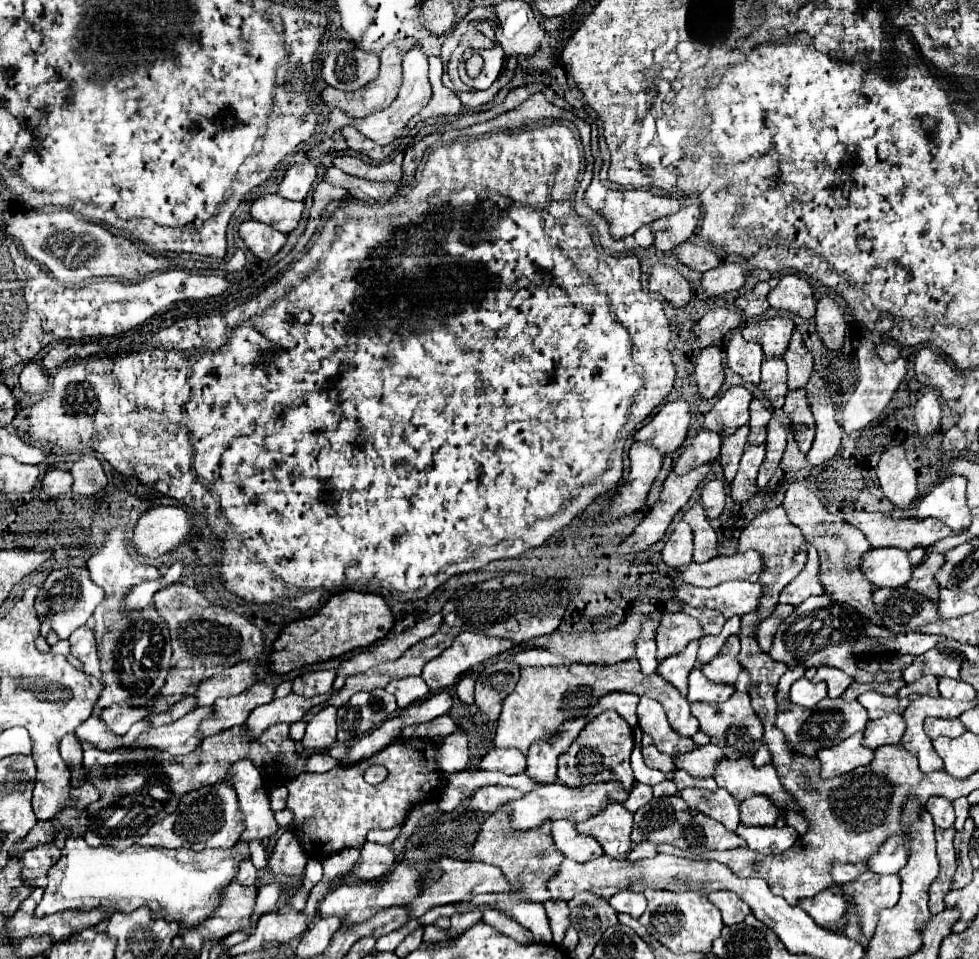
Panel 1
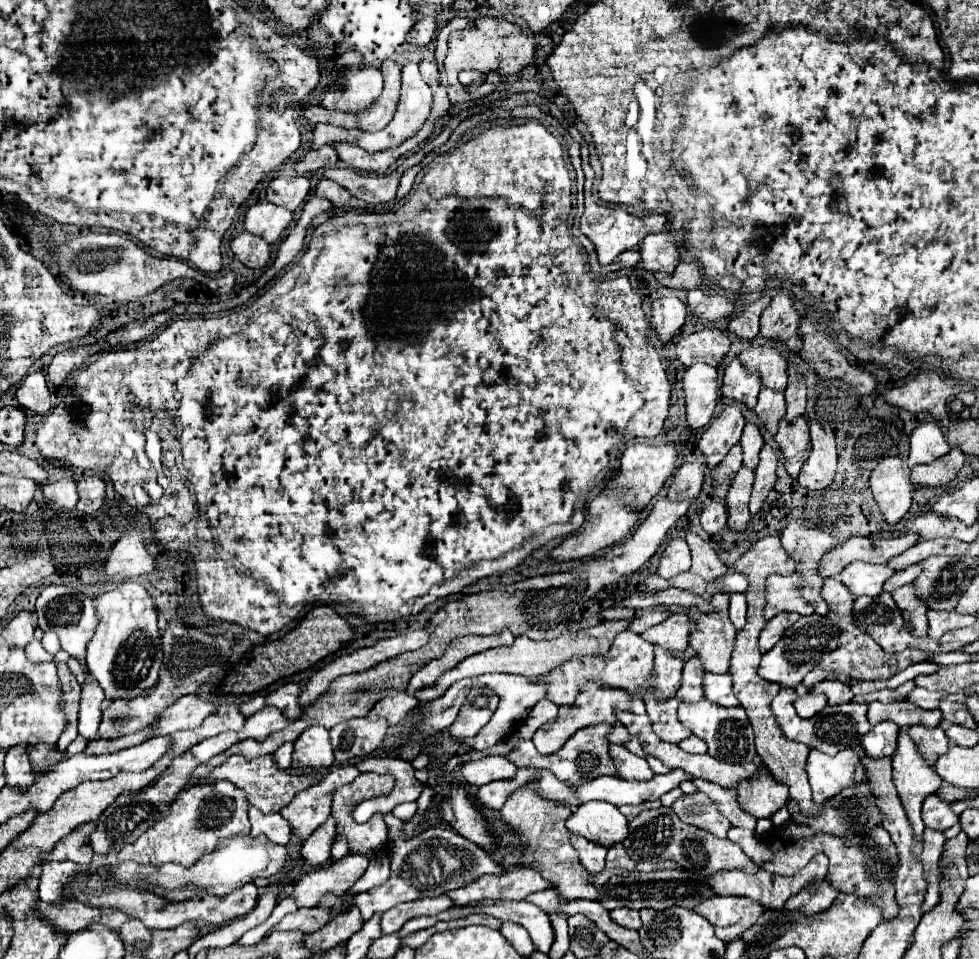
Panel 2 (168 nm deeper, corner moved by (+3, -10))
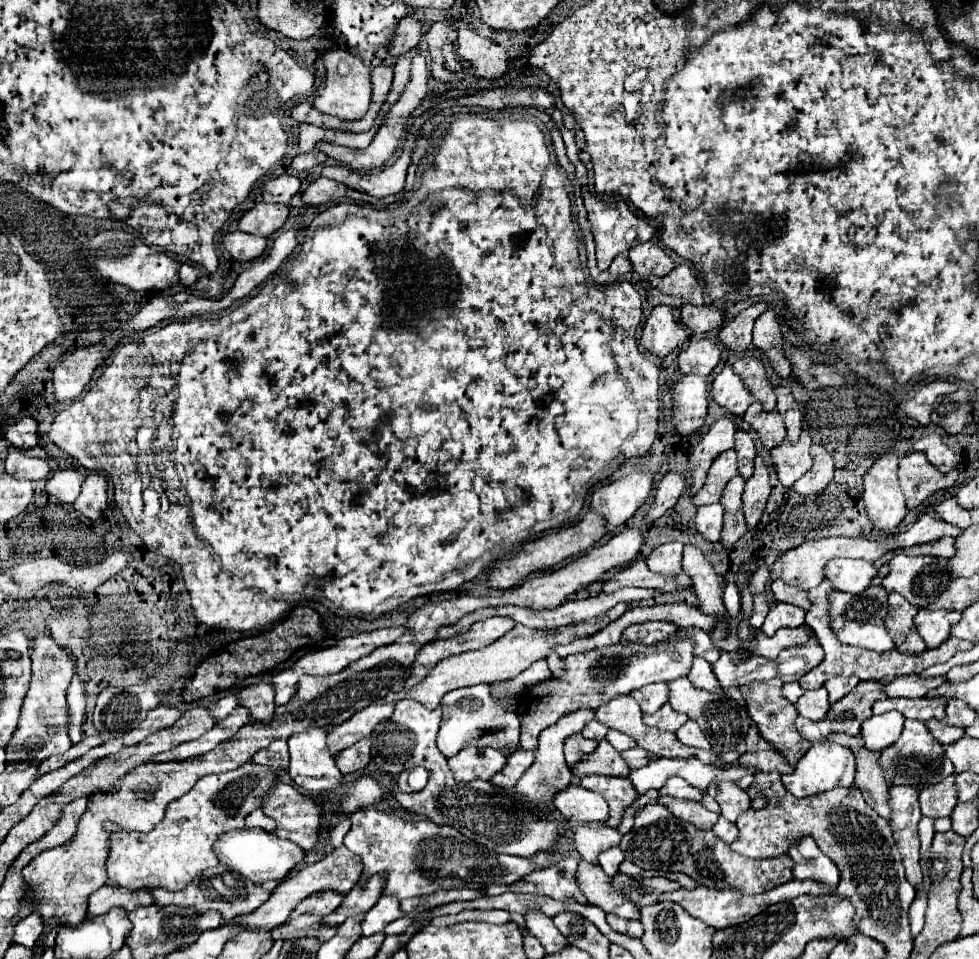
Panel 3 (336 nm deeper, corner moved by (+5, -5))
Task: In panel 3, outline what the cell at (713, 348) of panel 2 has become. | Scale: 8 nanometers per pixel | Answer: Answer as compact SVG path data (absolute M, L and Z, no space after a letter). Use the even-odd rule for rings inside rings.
M707 336L693 338L687 348L679 350L679 368L683 372L695 372L707 376L713 372L719 360L721 360L721 348Z

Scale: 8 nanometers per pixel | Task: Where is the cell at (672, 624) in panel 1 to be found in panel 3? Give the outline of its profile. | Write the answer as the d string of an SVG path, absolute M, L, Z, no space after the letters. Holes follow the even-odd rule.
M657 682L657 684L643 686L641 690L633 690L631 696L639 702L643 714L653 714L667 702L667 698L669 698L669 682Z

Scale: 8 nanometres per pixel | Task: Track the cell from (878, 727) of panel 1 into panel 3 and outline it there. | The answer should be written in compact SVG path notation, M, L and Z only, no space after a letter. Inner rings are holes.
M885 712L881 716L871 716L863 722L861 736L867 750L885 750L903 732L903 716L899 712Z

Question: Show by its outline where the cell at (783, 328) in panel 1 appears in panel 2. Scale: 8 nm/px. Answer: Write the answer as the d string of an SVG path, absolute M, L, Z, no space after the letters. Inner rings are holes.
M751 345L739 355L739 361L749 373L757 373L765 387L773 391L785 391L787 361L777 349L767 345Z

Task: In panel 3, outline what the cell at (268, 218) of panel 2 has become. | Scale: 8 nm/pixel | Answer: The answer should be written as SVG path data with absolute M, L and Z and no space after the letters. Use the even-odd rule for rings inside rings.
M259 202L249 212L243 214L243 218L239 220L239 230L267 238L269 234L273 234L285 224L287 214L289 214L289 208L285 204L281 206L281 204Z

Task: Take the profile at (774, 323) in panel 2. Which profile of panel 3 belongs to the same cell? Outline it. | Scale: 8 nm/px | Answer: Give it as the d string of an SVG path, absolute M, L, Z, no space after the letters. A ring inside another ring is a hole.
M773 308L765 310L757 322L755 322L755 330L753 330L753 346L763 350L775 372L781 378L787 378L791 374L791 362L785 358L783 352L783 334L781 334L781 326L779 326L779 318L775 314Z

